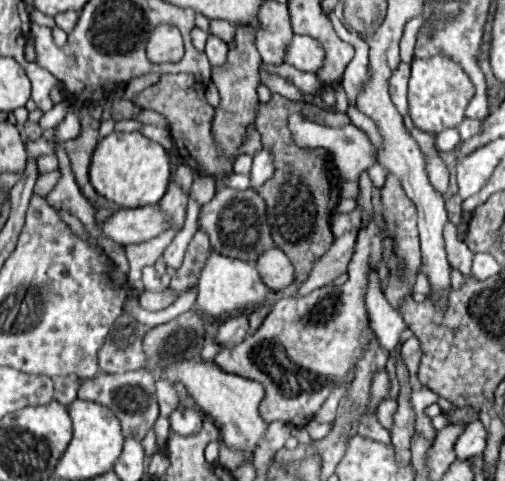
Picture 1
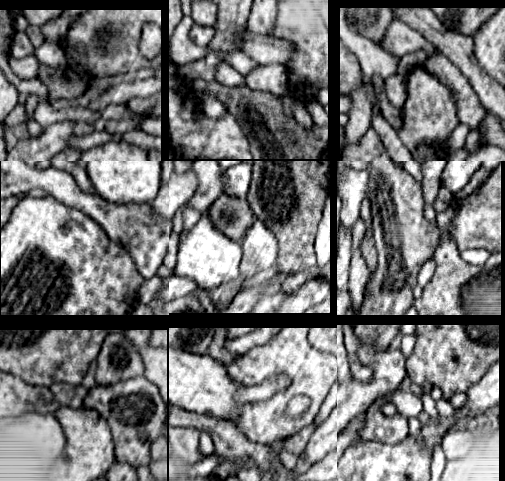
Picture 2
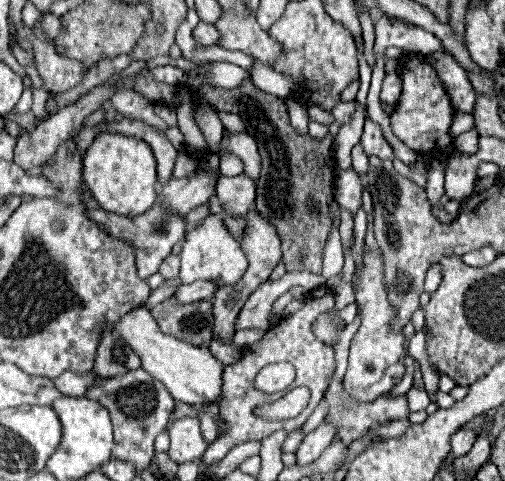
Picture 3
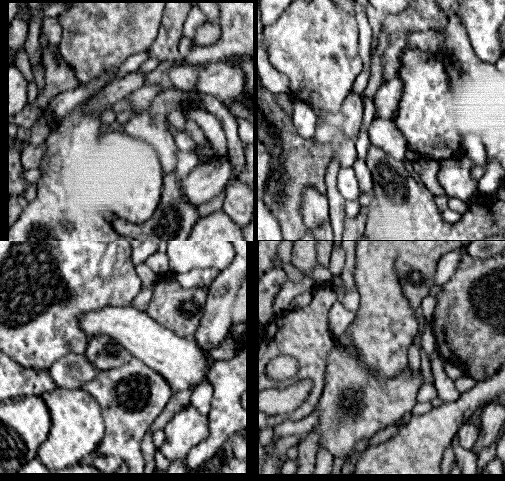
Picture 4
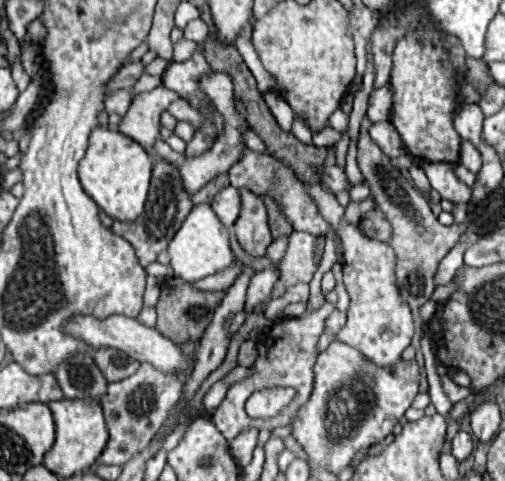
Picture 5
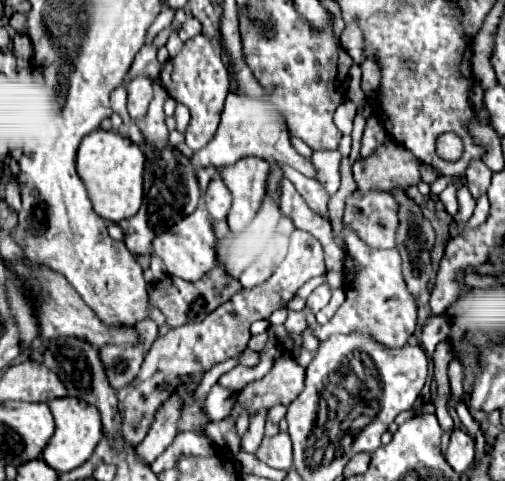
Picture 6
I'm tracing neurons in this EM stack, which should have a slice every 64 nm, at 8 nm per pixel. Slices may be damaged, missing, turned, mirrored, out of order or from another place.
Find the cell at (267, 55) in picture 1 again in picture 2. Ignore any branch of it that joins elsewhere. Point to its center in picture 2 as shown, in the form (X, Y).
(263, 17)

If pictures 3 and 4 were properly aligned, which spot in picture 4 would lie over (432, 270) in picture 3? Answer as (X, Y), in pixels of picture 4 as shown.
(438, 263)

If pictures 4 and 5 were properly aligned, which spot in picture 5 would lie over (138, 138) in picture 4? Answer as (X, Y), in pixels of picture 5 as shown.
(130, 136)

